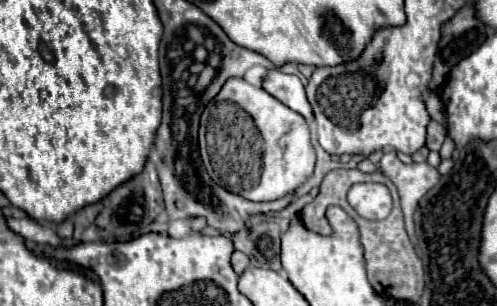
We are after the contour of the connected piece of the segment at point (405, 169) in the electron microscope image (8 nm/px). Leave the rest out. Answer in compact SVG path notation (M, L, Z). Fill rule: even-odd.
M388 151L382 157L380 171L392 179L398 189L402 209L416 209L418 201L440 181L436 167L428 163L410 163L404 165L396 151Z

